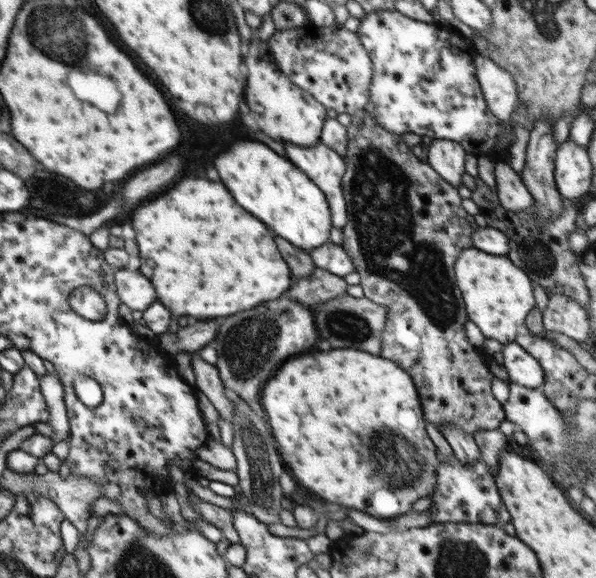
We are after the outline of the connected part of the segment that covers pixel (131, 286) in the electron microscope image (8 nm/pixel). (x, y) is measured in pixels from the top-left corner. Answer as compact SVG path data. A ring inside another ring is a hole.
M116 269L114 283L120 303L125 303L132 311L143 312L157 299L153 285L139 270Z

